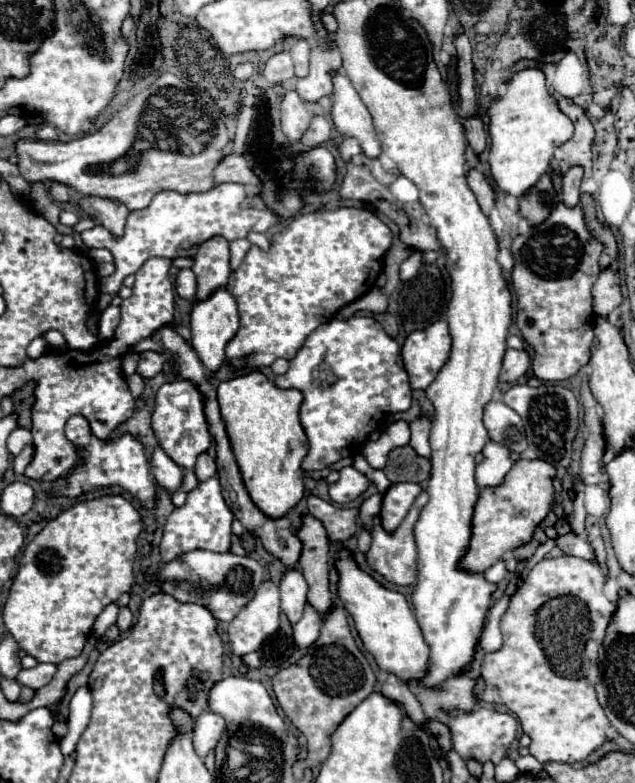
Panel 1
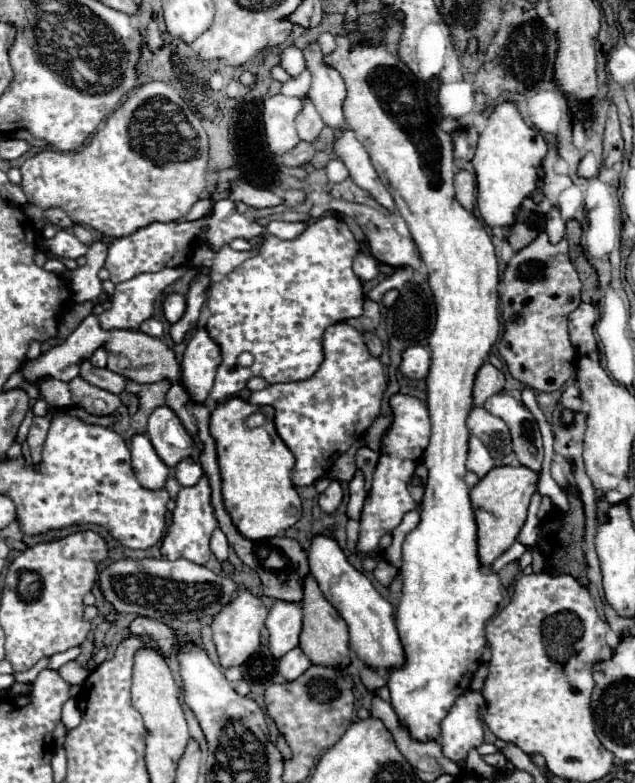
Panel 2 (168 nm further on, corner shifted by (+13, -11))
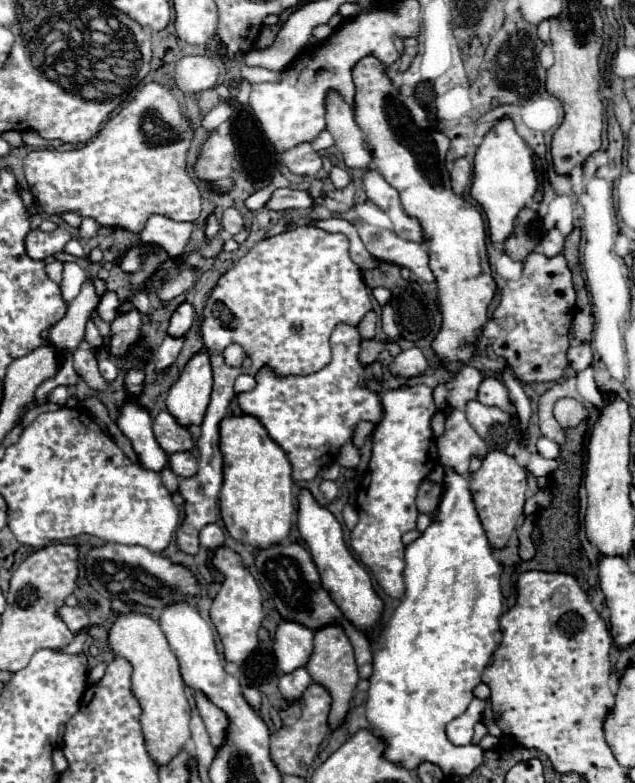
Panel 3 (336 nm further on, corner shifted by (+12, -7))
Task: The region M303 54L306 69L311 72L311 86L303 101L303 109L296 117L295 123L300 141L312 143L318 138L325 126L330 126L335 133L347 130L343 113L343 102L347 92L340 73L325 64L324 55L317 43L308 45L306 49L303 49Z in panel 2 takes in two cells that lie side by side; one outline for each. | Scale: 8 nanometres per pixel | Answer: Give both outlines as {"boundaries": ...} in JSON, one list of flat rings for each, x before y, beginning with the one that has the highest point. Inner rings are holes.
{"boundaries":[[[317,43,308,45,303,49,303,54,306,69,311,72,311,86,307,98,313,102,325,126,330,126,335,133,347,130,343,113,347,92,342,76,325,64,324,55]],[[307,96,303,101,303,109,296,117,295,123,300,141,311,143,318,138,325,127,322,117,319,116,313,102]]]}

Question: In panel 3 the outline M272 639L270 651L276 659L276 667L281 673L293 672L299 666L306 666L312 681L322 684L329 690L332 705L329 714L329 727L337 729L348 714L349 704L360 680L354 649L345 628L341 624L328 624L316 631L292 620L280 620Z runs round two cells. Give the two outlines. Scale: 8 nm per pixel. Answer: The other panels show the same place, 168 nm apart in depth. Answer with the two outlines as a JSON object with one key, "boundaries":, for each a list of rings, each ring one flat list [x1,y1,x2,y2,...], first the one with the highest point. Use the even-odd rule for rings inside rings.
{"boundaries":[[[280,620,272,639,270,651,276,659,276,667,281,673,293,672,299,666,306,666,312,654,314,631,292,620]],[[328,624,314,631,314,645,312,654,308,656,306,668,312,681,329,690,332,698,329,727,331,730,337,729,348,714,350,701,360,680,353,645,341,624]]]}

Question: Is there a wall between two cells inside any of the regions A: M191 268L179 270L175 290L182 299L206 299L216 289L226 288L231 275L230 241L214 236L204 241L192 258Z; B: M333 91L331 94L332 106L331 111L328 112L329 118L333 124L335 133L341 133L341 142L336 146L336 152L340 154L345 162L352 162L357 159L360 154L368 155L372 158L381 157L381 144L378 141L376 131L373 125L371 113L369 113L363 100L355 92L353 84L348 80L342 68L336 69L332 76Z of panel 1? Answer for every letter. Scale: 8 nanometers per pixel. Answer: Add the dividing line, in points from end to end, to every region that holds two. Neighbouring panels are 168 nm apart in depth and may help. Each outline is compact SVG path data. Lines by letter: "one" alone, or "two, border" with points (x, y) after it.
A: two, border (190, 268), (196, 280), (196, 299)
B: two, border (341, 137), (352, 136), (360, 145), (362, 153)

